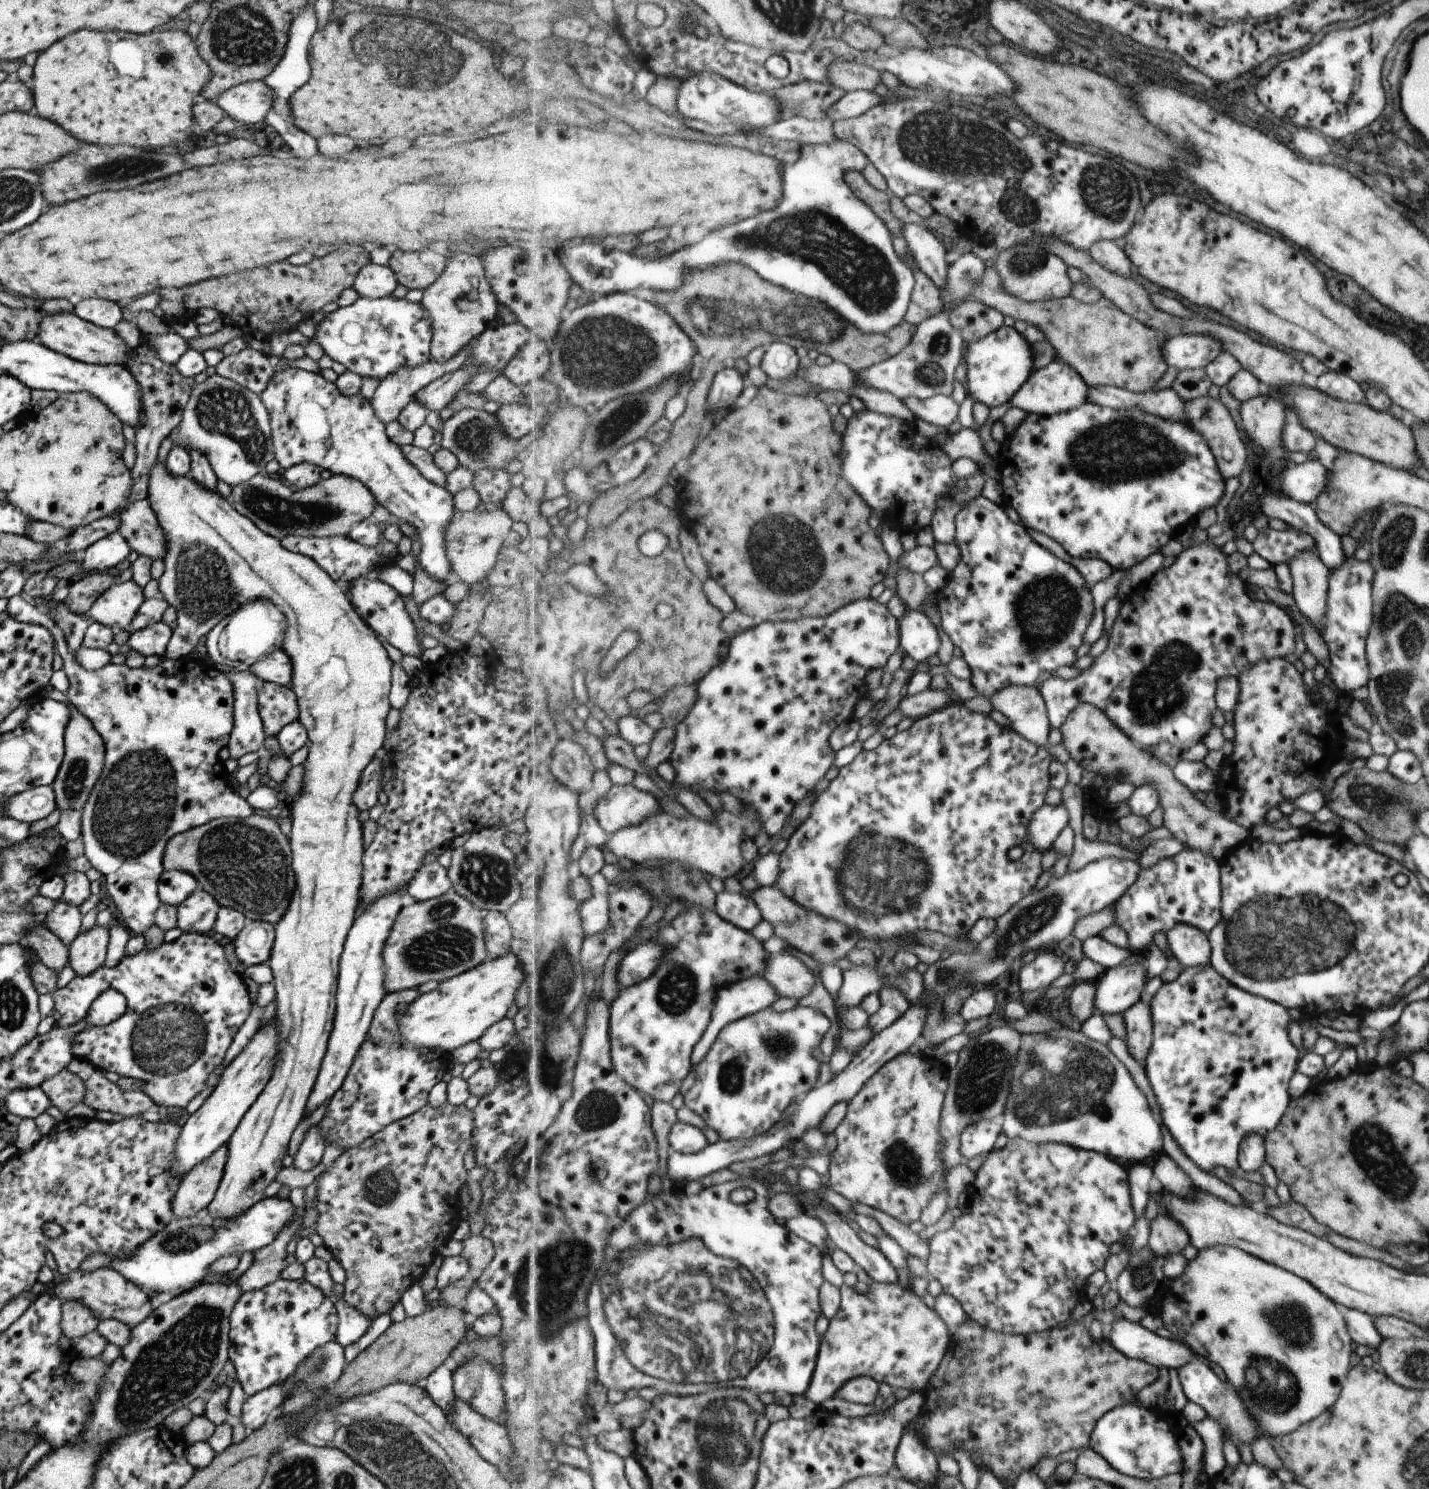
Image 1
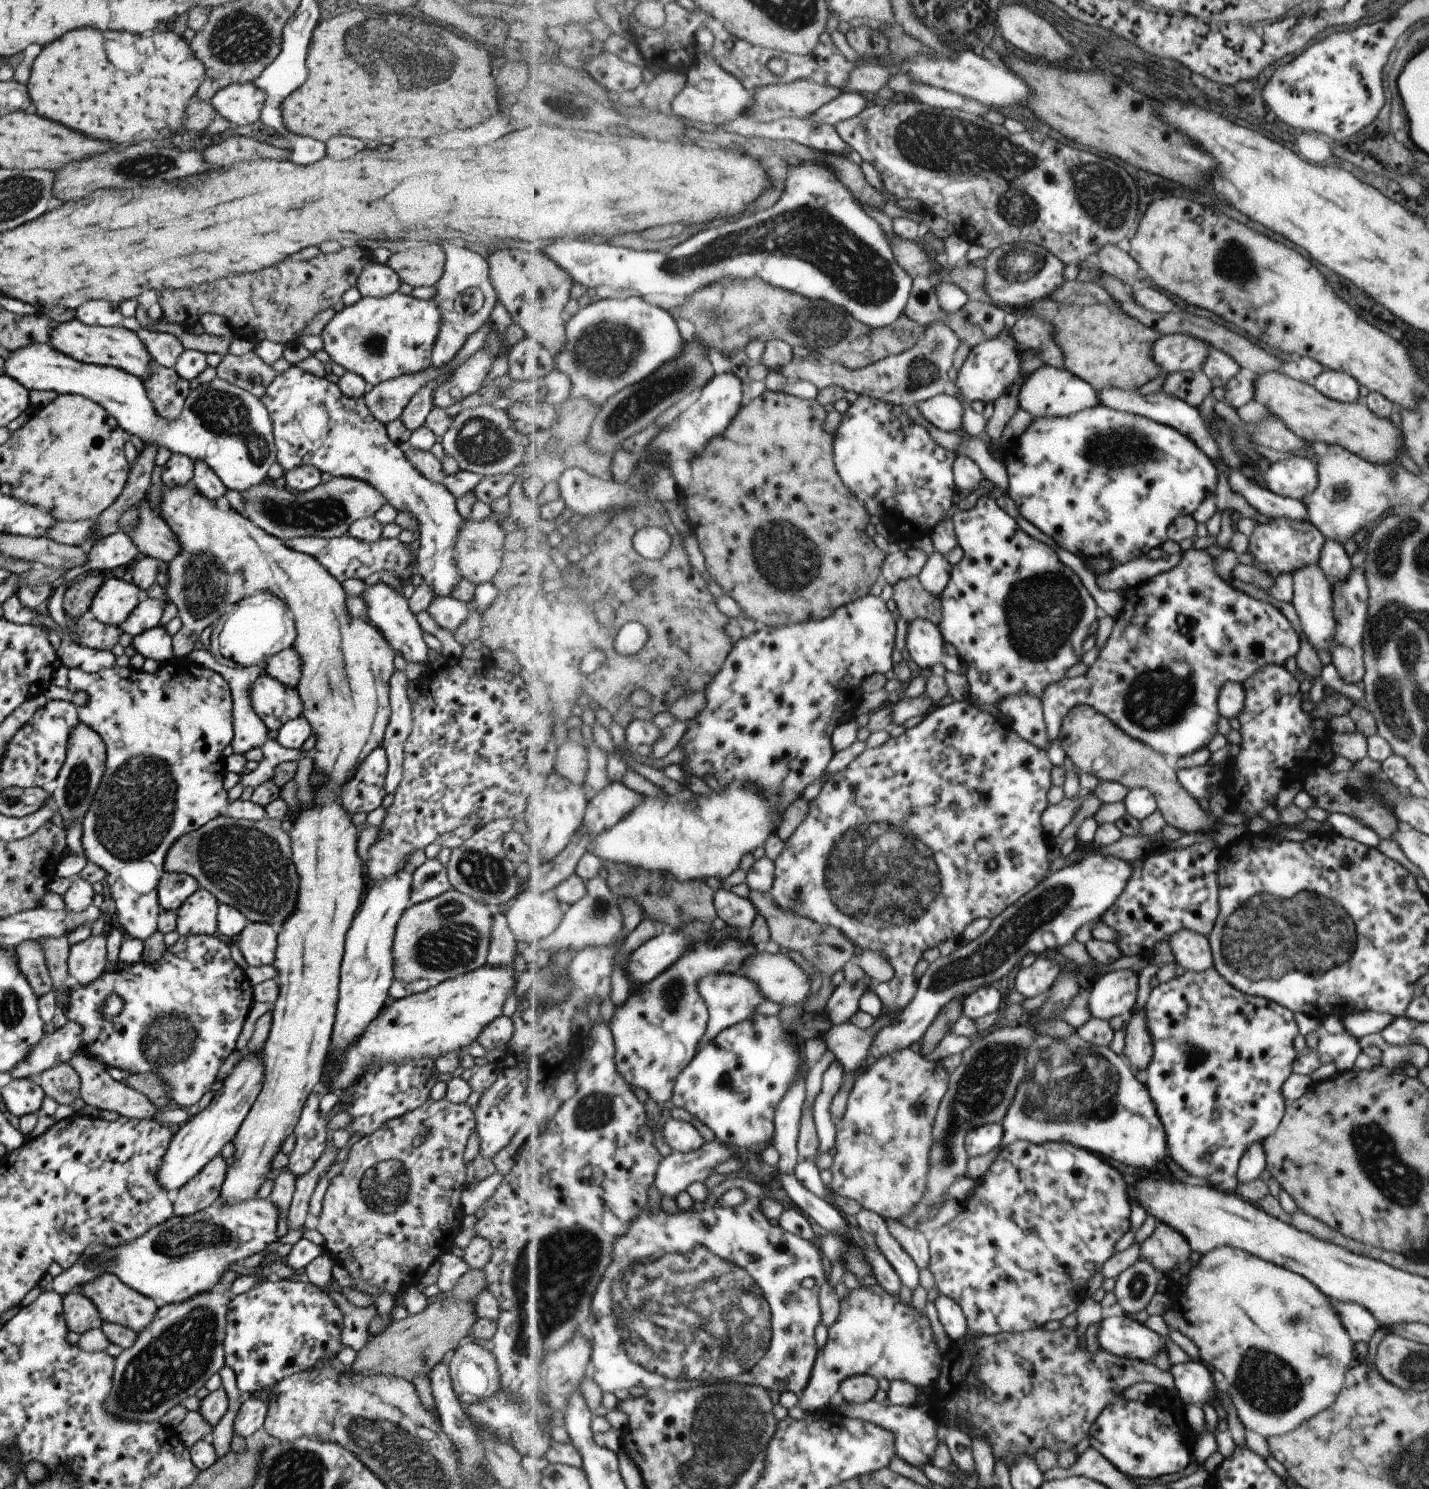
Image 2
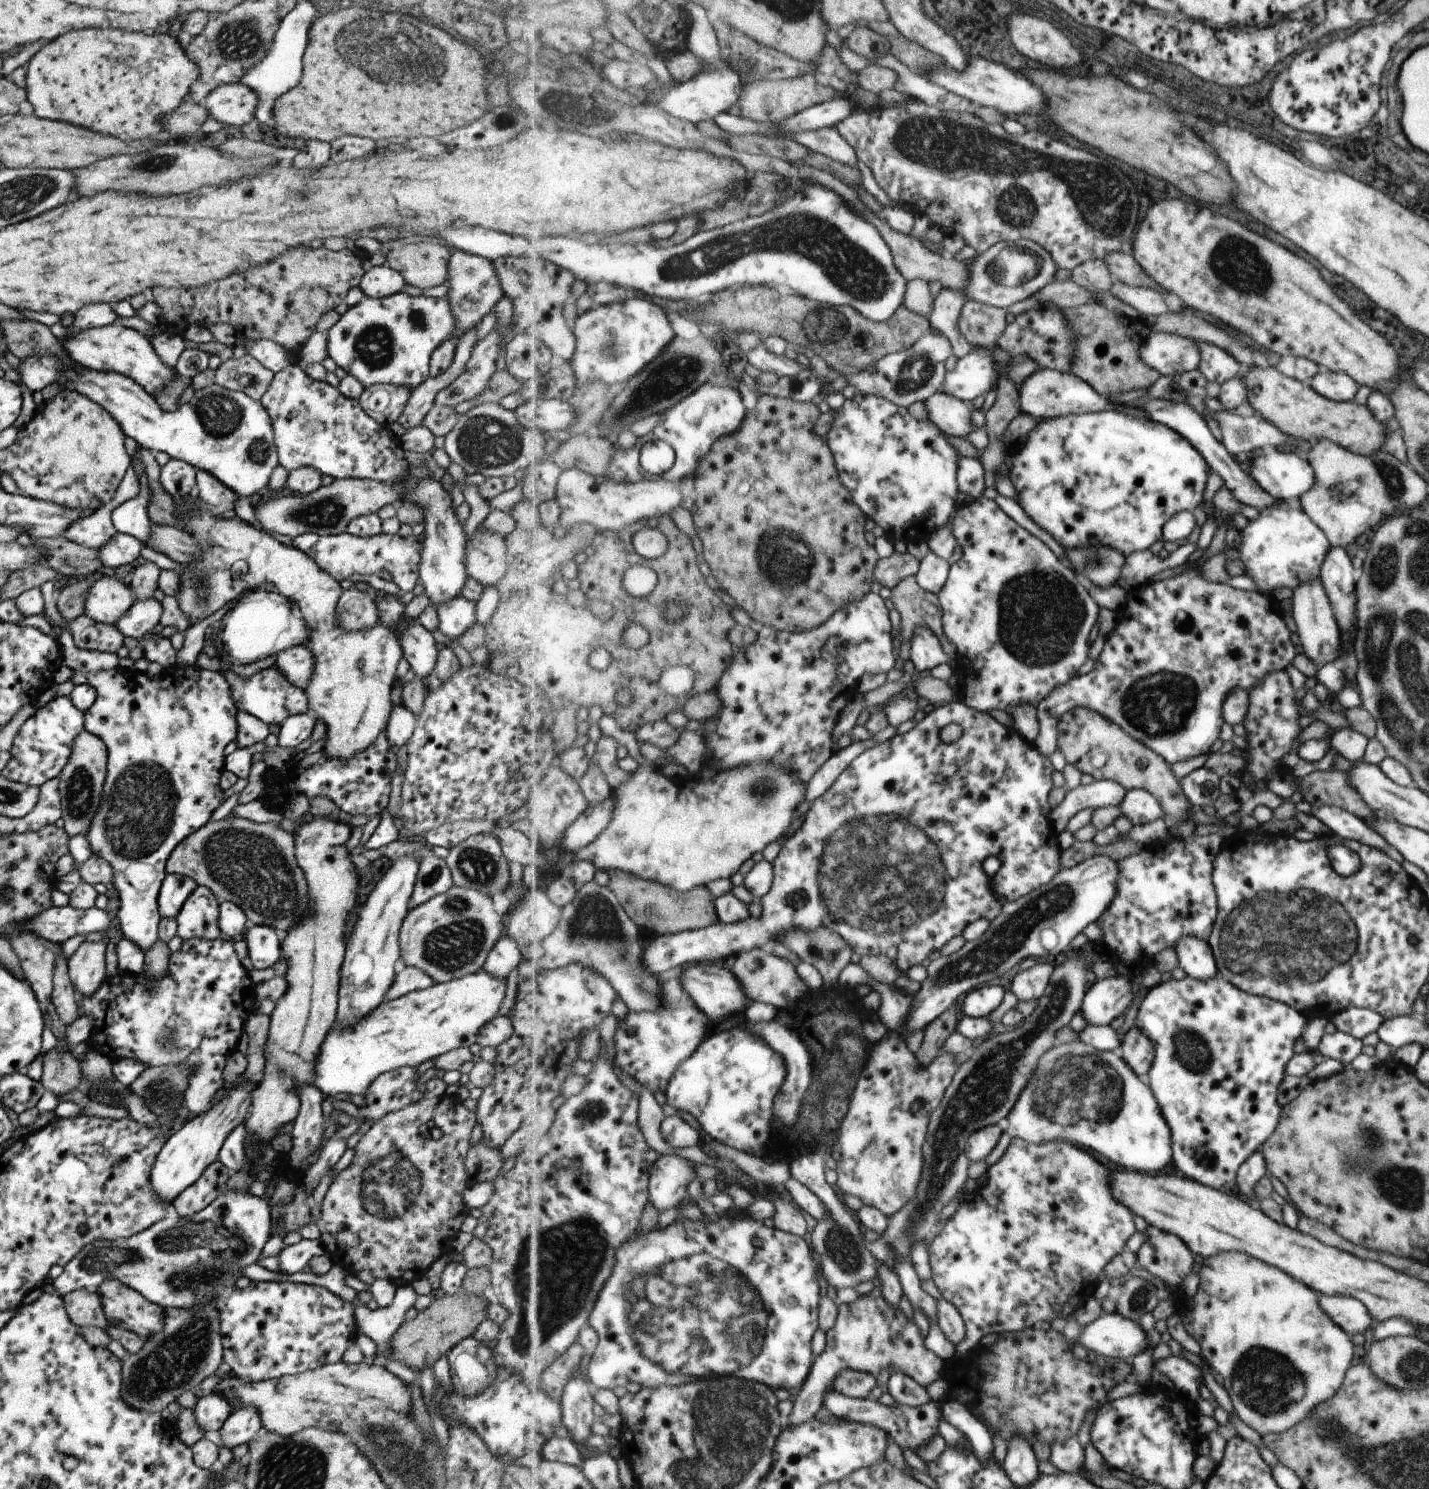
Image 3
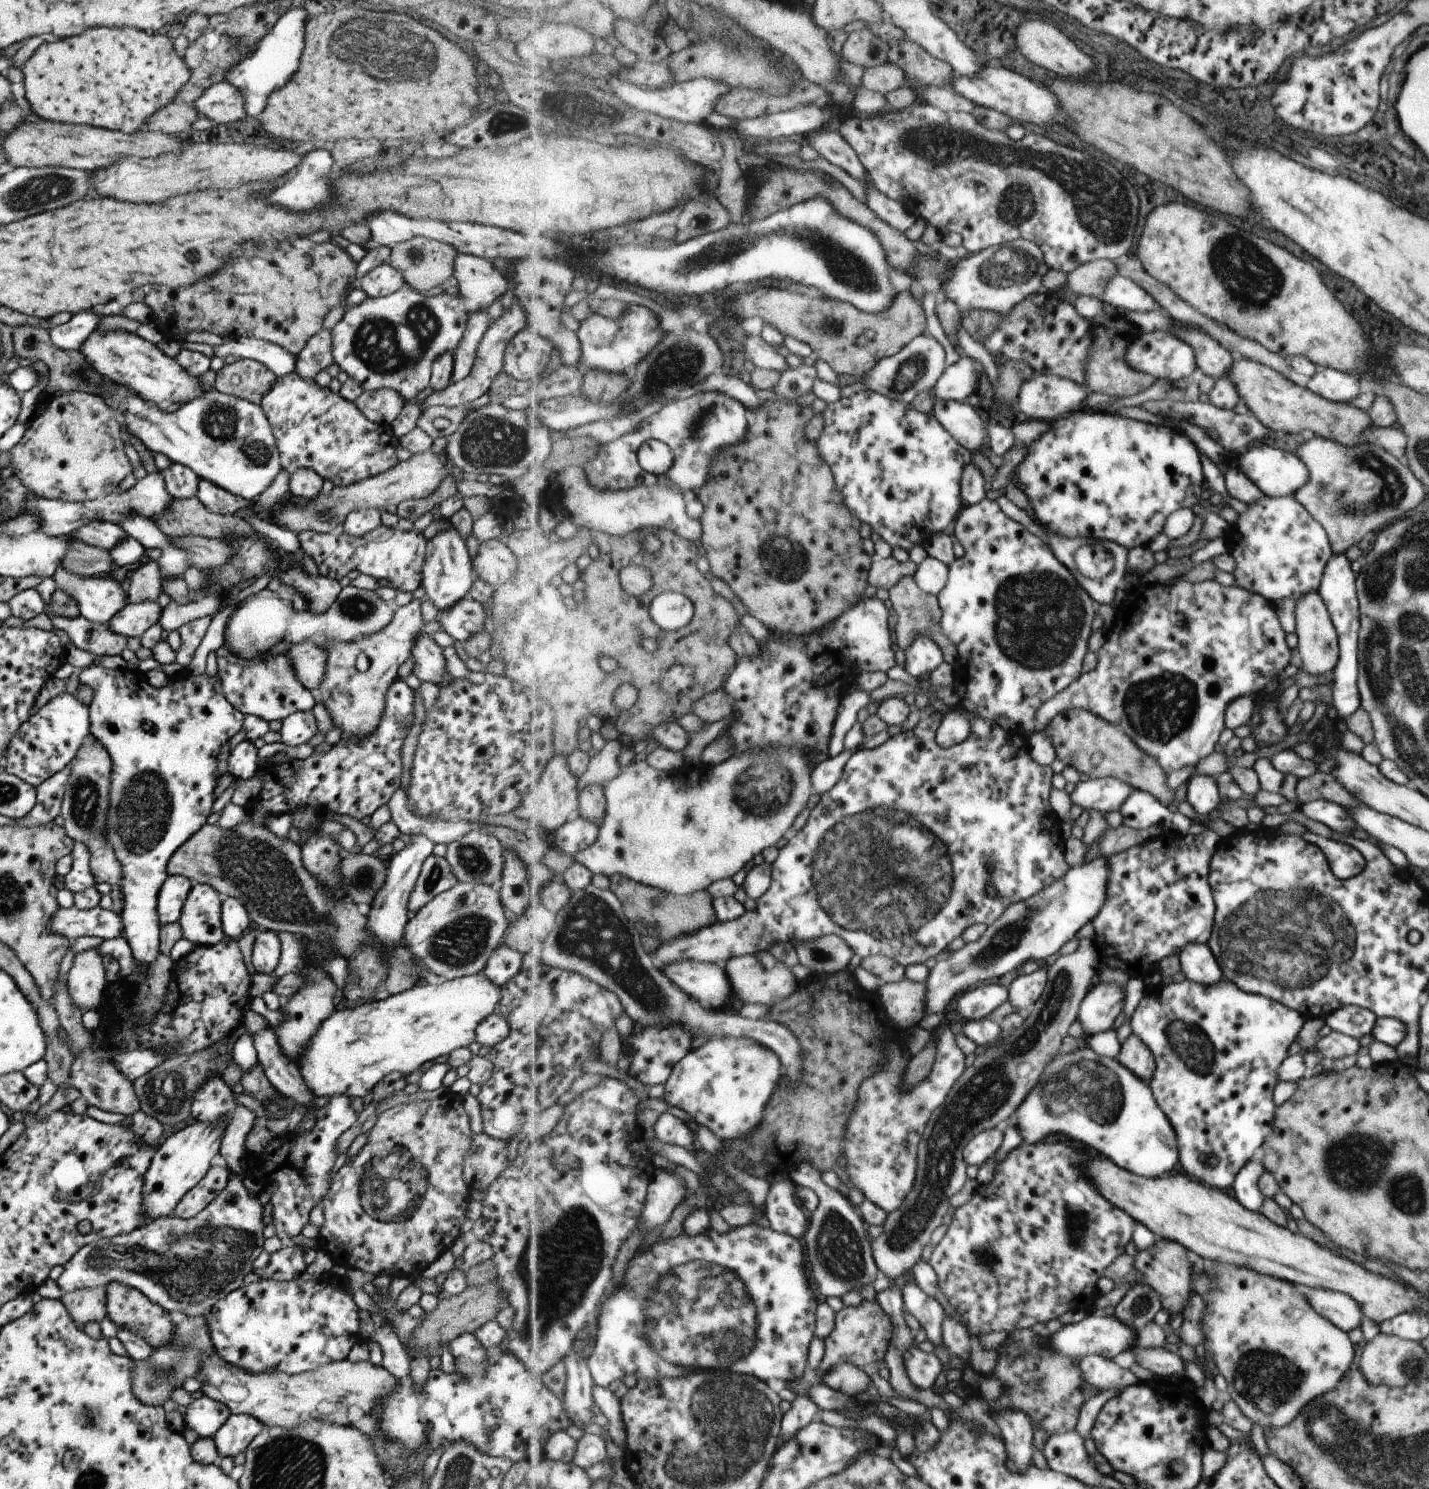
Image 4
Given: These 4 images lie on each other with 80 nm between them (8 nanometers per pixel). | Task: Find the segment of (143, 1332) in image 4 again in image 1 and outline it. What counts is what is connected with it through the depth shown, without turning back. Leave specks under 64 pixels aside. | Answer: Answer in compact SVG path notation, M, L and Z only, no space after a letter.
M101 1267L92 1271L82 1271L77 1268L62 1276L56 1283L41 1284L38 1280L31 1286L30 1293L37 1296L45 1291L55 1295L61 1302L79 1301L84 1304L98 1320L115 1319L125 1324L137 1324L149 1316L151 1303L149 1296L137 1285L125 1280L119 1272L109 1267Z

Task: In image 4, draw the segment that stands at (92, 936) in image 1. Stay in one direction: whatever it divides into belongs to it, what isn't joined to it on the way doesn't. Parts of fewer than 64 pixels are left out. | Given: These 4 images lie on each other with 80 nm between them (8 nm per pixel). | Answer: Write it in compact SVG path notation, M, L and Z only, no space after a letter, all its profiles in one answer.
M97 949L77 953L65 981L67 992L76 1007L83 1011L97 1009L107 985L102 956Z

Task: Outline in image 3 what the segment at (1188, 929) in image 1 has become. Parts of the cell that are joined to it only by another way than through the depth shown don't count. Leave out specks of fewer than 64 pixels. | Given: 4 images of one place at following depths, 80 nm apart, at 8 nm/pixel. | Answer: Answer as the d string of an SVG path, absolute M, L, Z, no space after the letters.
M1189 935L1178 942L1175 950L1187 976L1203 980L1217 975L1215 957L1207 940Z

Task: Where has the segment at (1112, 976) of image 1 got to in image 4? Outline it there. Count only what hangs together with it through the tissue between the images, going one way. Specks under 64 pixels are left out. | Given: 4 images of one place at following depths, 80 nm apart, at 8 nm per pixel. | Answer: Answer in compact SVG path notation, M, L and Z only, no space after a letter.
M1100 982L1085 997L1079 1019L1088 1036L1113 1029L1117 1016L1125 1006L1125 989L1117 982Z

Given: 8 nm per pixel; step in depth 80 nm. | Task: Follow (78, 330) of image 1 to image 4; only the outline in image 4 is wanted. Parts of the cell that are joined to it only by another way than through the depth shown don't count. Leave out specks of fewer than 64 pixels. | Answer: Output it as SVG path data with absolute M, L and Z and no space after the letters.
M95 329L79 345L78 351L84 356L87 364L102 377L112 383L126 386L141 396L145 402L159 407L172 402L186 403L205 392L199 387L197 377L189 376L175 359L165 356L154 344L143 340L135 333Z

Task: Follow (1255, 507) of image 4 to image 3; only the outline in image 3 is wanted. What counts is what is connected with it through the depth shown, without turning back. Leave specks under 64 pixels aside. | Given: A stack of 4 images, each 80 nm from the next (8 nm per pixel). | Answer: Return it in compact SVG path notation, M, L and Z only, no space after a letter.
M1281 500L1265 510L1259 512L1256 520L1249 521L1247 526L1239 532L1242 543L1239 549L1239 560L1245 565L1246 576L1251 578L1262 591L1272 591L1276 588L1292 588L1303 581L1315 578L1320 573L1320 566L1327 555L1330 544L1317 525L1300 509L1296 500Z

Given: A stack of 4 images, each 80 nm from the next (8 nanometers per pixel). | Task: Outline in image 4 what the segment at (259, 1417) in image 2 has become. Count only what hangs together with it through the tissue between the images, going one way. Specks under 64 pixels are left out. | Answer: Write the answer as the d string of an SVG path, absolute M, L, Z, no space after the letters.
M245 1413L230 1414L212 1436L219 1458L231 1459L245 1450L261 1425L254 1416Z

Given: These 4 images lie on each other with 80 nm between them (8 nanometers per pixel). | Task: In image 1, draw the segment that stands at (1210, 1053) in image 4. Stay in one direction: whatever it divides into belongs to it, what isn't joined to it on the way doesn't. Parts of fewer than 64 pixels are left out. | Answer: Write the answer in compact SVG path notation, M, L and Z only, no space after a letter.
M1209 964L1201 967L1186 967L1174 981L1164 983L1155 996L1149 999L1149 1003L1153 1013L1154 1041L1145 1060L1145 1072L1157 1098L1162 1122L1169 1130L1173 1140L1197 1168L1207 1172L1211 1168L1215 1168L1215 1166L1221 1166L1229 1174L1232 1174L1230 1168L1237 1167L1239 1163L1241 1139L1245 1135L1253 1133L1260 1134L1262 1137L1267 1135L1276 1127L1276 1124L1283 1118L1284 1112L1291 1105L1288 1084L1294 1075L1295 1064L1299 1064L1297 1062L1299 1052L1295 1050L1295 1046L1287 1038L1287 1022L1290 1022L1289 1014L1287 1014L1287 1010L1283 1005L1279 1006L1276 1002L1269 1002L1265 998L1253 996L1251 993L1237 988L1236 985L1225 980L1225 977L1222 977Z

